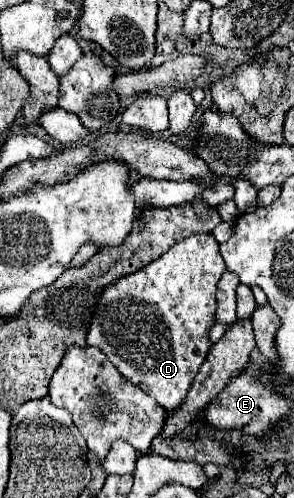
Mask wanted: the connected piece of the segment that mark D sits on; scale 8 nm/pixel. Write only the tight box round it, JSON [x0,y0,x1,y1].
[87,233,225,411]

